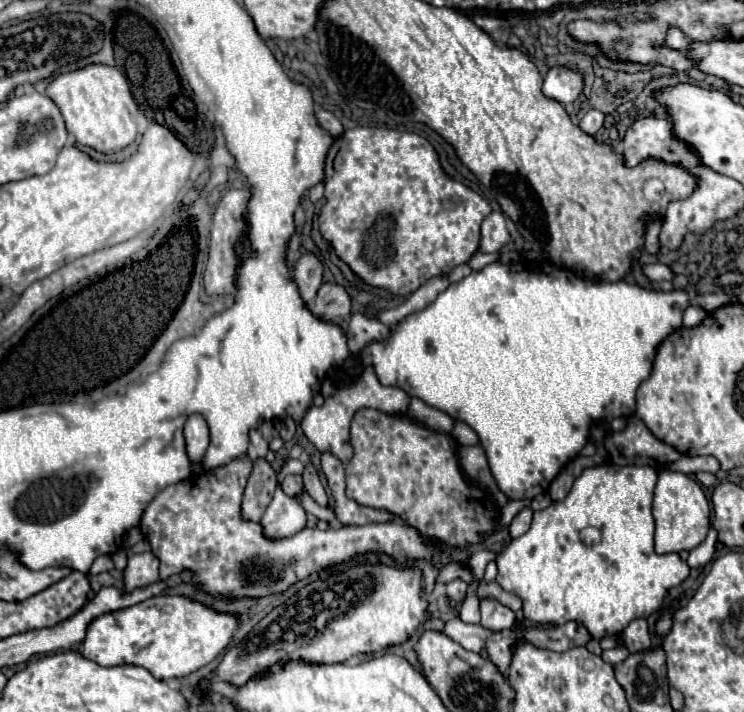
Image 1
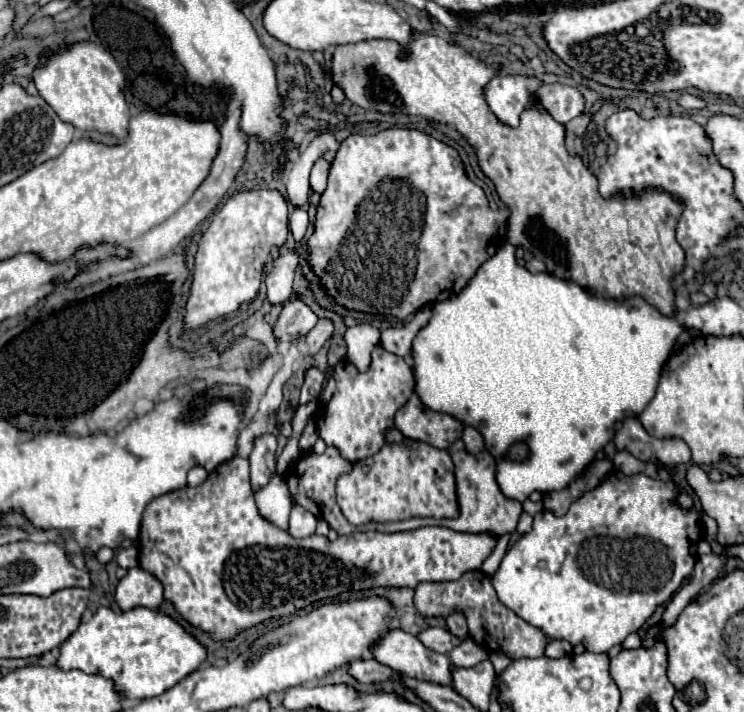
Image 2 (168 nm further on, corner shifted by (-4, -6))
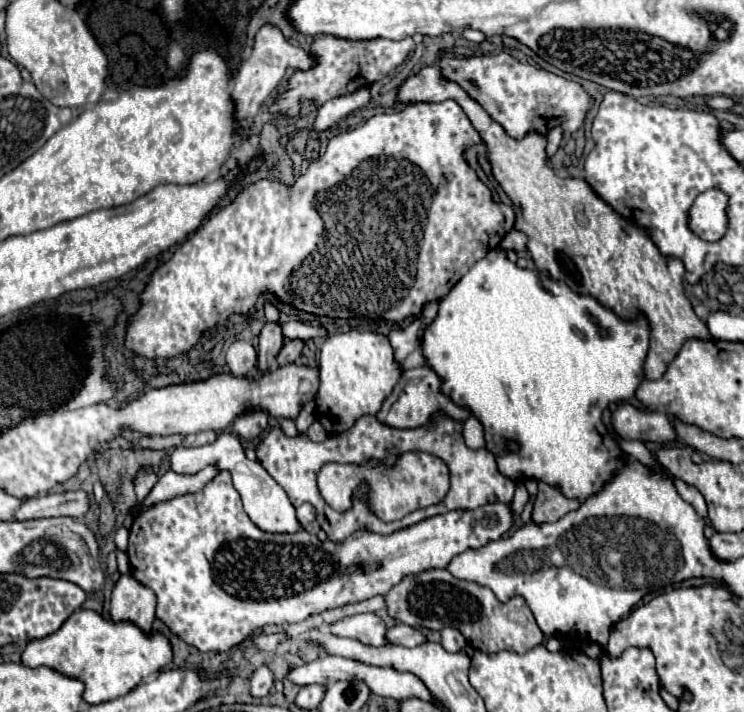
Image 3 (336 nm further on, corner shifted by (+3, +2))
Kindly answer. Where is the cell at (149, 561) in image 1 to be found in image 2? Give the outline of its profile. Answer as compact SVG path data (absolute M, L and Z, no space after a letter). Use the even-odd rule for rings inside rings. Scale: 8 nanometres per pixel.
M142 566L130 568L128 574L117 585L114 599L122 610L132 610L136 606L158 608L162 598L162 584L154 574L148 574Z

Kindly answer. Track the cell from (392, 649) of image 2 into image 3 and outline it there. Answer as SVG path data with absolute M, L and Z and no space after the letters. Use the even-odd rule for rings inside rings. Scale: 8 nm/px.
M355 614L341 618L333 622L331 632L335 636L345 636L345 638L355 638L367 646L383 646L387 644L385 640L385 622L377 614Z

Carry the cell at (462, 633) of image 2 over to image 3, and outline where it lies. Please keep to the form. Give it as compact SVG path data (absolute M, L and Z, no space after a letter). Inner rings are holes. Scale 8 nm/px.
M443 628L441 644L447 652L463 652L463 648L467 646L467 640L463 638L463 634L457 628Z

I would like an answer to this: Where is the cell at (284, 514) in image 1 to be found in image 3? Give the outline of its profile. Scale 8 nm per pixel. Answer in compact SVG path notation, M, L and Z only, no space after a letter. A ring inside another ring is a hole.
M301 504L299 508L297 508L297 518L299 518L299 522L301 522L301 526L305 526L305 524L309 524L309 522L313 522L315 520L315 510L313 510L313 506L309 506L309 504Z

